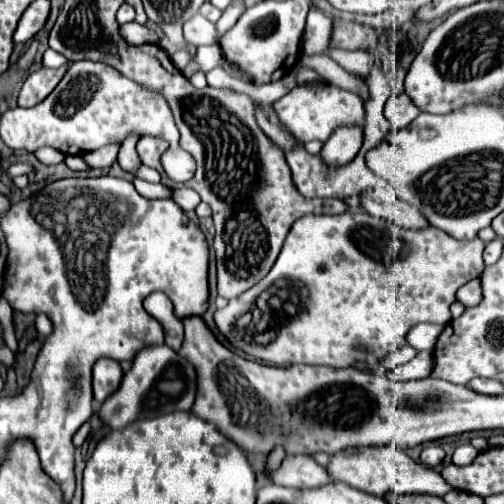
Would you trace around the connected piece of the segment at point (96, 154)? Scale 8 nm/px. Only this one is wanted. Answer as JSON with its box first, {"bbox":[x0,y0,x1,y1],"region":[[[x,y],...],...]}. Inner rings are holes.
{"bbox":[85,143,119,169],"region":[[[111,143],[111,145],[105,145],[101,147],[99,151],[93,151],[85,155],[85,161],[95,169],[95,167],[109,167],[115,159],[117,159],[117,153],[119,153],[119,143]]]}

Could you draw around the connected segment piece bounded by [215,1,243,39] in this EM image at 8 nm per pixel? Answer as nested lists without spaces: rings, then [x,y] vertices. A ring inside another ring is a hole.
[[[233,1],[233,5],[229,9],[225,9],[223,17],[215,23],[215,27],[217,27],[217,39],[239,19],[241,13],[243,13],[243,1]]]

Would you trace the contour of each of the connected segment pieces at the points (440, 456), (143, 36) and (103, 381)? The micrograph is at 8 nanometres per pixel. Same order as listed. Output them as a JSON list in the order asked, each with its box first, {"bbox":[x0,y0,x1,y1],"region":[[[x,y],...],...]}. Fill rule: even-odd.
[{"bbox":[421,447,445,469],"region":[[[425,447],[421,451],[421,463],[429,469],[437,469],[445,459],[445,451],[441,447]]]},{"bbox":[119,23,159,45],"region":[[[127,23],[119,25],[120,34],[130,45],[140,45],[144,43],[158,44],[159,36],[149,29],[147,25],[137,25],[137,23]]]},{"bbox":[93,357,123,403],"region":[[[101,357],[95,365],[93,365],[93,393],[95,393],[95,401],[103,403],[111,393],[117,391],[119,383],[121,383],[123,371],[119,361],[109,359],[109,357]]]}]

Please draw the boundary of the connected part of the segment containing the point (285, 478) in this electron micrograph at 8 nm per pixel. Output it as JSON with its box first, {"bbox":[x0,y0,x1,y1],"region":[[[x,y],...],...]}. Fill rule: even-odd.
{"bbox":[269,455,331,487],"region":[[[287,455],[281,465],[269,473],[271,483],[283,487],[321,487],[331,481],[325,467],[317,465],[309,455]]]}

